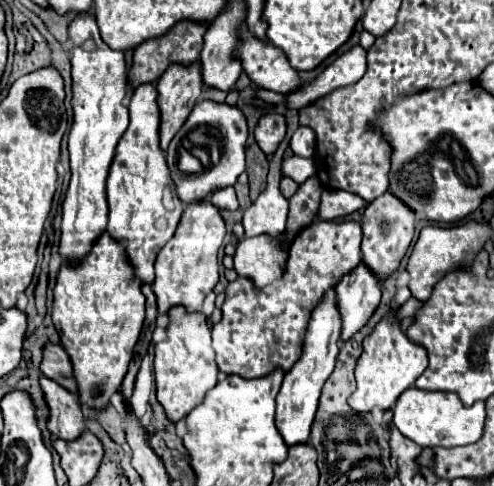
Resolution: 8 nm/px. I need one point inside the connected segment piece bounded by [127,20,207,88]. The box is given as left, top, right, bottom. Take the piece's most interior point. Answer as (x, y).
(181, 45)

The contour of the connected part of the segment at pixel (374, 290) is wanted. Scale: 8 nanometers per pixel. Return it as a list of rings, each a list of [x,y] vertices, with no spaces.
[[[359,264],[359,268],[343,276],[341,284],[335,288],[335,294],[337,310],[341,314],[341,340],[347,342],[369,322],[379,306],[379,280],[375,280],[375,276]]]

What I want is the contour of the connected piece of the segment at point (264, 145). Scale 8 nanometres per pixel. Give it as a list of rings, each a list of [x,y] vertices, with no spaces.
[[[269,112],[259,118],[259,124],[255,128],[255,140],[265,154],[273,154],[279,142],[285,138],[285,130],[287,130],[285,116],[277,112]]]

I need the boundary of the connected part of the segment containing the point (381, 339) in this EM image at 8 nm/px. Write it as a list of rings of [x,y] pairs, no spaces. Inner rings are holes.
[[[389,312],[379,322],[379,328],[375,328],[375,332],[367,338],[369,340],[363,342],[363,354],[357,360],[357,390],[349,396],[349,406],[355,412],[371,412],[373,408],[385,412],[393,408],[401,392],[411,388],[417,376],[427,368],[427,354],[423,352],[423,348],[419,348],[419,344],[407,340],[407,336],[399,330],[397,312]]]

